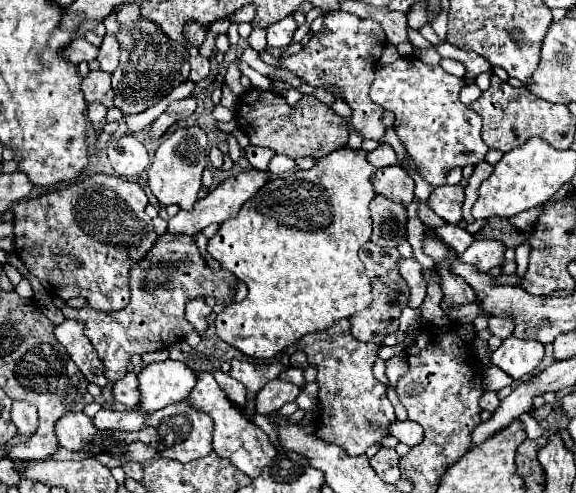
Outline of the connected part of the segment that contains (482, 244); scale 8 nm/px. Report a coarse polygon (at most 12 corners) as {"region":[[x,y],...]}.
{"region":[[474,240],[460,256],[480,272],[504,264],[506,246]]}

